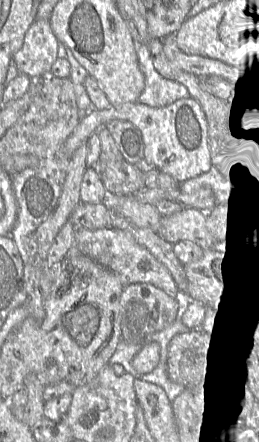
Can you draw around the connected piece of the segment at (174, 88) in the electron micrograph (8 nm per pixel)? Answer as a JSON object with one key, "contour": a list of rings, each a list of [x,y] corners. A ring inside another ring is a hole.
{"contour":[[[137,44],[137,57],[144,74],[145,87],[138,101],[154,108],[161,108],[183,98],[190,97],[181,83],[164,78],[154,67],[153,57],[145,44]]]}

